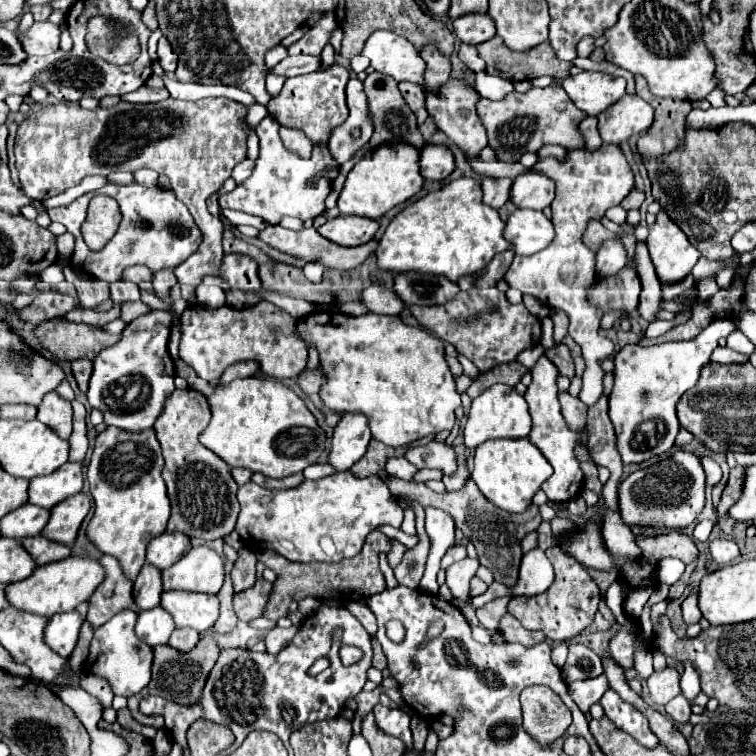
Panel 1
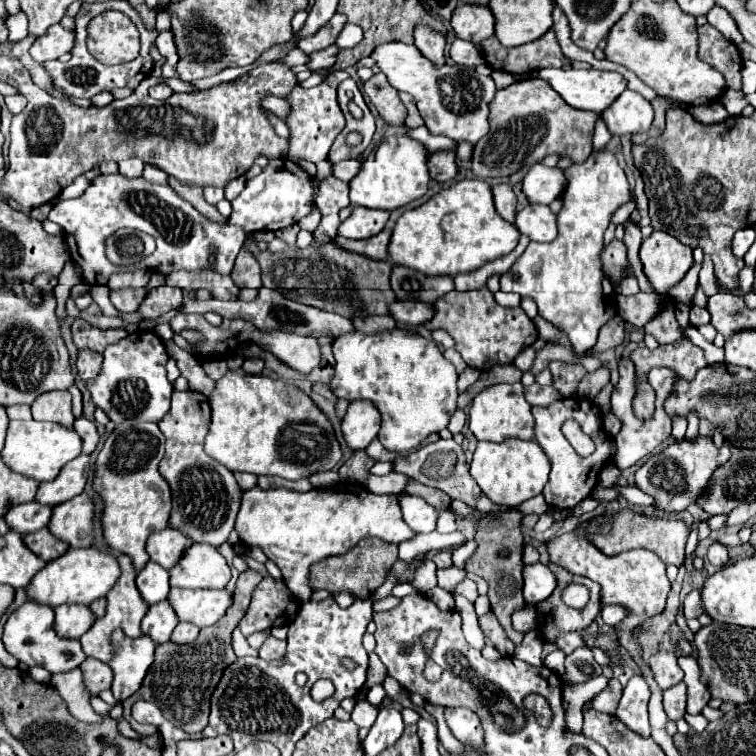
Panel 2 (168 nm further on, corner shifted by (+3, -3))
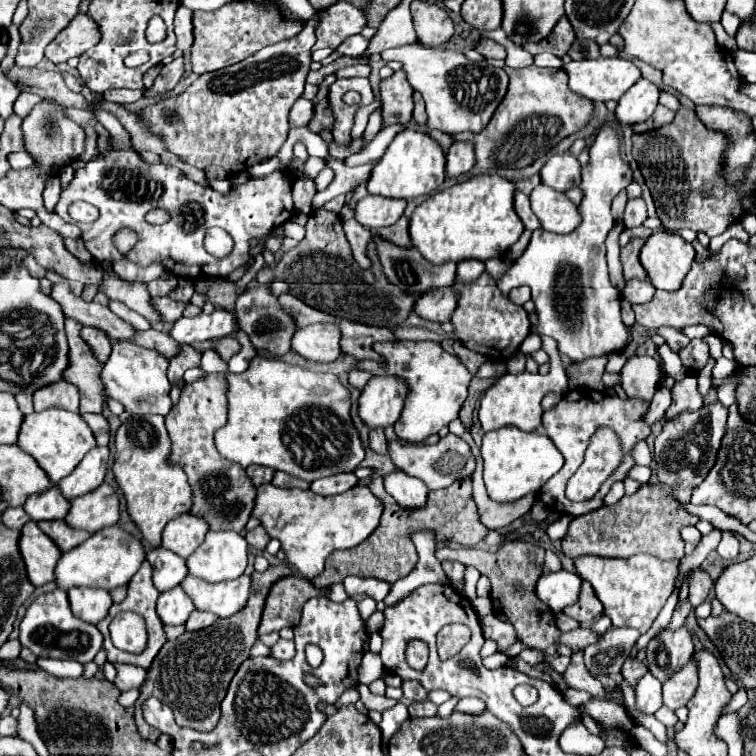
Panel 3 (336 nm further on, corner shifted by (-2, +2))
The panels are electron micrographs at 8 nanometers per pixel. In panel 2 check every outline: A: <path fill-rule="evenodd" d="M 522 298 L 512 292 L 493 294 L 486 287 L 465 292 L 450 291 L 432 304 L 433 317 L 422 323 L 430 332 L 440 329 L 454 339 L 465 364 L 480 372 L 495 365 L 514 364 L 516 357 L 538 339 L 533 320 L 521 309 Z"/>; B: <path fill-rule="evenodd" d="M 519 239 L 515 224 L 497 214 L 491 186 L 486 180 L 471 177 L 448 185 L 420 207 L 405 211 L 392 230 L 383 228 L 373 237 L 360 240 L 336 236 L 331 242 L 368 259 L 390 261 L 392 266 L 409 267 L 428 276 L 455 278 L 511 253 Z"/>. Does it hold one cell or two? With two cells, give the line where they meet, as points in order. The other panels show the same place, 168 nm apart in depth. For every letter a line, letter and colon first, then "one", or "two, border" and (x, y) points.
A: two, border (494, 294), (493, 298), (499, 304), (508, 307), (519, 306)
B: two, border (392, 230), (386, 247), (387, 256), (390, 260)

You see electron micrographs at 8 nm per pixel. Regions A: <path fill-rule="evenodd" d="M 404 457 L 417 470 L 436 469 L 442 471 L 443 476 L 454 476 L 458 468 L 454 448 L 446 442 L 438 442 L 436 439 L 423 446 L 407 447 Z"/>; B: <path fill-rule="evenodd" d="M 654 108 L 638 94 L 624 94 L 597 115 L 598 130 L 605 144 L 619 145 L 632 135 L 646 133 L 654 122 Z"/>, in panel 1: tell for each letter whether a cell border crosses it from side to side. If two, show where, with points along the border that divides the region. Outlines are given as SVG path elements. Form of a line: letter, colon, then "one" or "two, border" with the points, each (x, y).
A: one
B: one

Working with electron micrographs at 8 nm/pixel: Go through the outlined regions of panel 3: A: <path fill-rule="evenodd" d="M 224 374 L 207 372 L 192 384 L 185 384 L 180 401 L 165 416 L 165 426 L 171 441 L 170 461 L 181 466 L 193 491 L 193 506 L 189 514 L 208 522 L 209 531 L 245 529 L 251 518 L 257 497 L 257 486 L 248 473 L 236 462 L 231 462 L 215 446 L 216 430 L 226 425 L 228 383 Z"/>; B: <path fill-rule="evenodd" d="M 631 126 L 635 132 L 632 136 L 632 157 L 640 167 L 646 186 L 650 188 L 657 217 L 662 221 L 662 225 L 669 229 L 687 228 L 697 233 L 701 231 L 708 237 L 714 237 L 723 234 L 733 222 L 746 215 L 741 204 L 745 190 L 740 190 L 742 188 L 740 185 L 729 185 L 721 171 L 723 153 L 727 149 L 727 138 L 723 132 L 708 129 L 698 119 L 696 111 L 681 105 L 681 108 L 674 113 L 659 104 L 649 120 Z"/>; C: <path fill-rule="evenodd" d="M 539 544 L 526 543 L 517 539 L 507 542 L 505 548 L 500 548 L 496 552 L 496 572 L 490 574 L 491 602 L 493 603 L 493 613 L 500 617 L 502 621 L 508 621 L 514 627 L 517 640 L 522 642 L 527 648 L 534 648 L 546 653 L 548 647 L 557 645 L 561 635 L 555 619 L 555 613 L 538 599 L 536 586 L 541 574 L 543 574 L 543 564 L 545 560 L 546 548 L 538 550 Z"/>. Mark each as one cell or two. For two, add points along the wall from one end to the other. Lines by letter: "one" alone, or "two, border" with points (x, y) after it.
A: one
B: two, border (675, 113), (670, 122), (635, 133)
C: one

